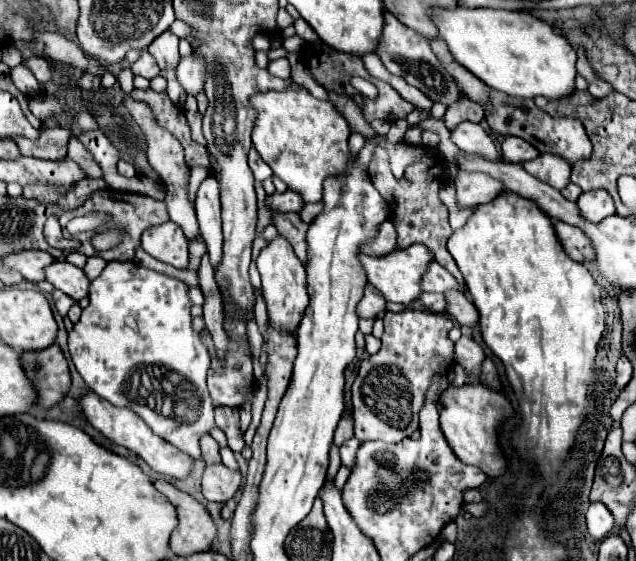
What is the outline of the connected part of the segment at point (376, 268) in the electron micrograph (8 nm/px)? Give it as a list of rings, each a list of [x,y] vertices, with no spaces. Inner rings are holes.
[[[412,244],[410,248],[404,248],[404,250],[396,250],[388,256],[380,256],[380,258],[372,258],[372,256],[366,256],[362,254],[360,256],[360,262],[364,264],[366,268],[366,276],[368,276],[368,282],[372,286],[376,286],[384,298],[388,302],[402,302],[402,304],[410,304],[414,300],[420,298],[422,294],[422,276],[424,272],[428,270],[428,266],[434,262],[434,254],[428,252],[428,248],[424,244]]]

